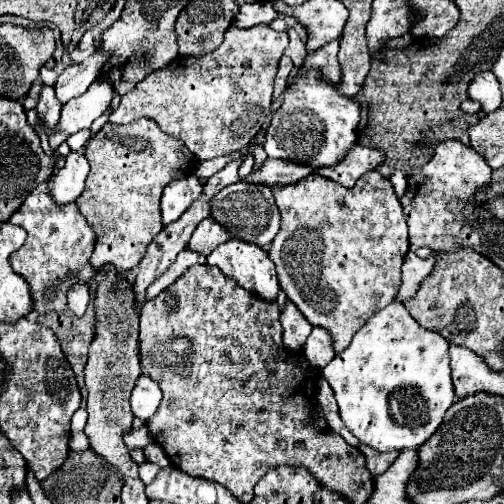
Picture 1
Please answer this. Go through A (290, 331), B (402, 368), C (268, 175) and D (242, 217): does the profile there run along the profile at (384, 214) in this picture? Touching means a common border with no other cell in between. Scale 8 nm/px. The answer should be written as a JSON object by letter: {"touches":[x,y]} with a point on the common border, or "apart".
{"A":{"touches":[301,312]},"B":{"touches":[363,325]},"C":{"touches":[295,182]},"D":{"touches":[279,218]}}

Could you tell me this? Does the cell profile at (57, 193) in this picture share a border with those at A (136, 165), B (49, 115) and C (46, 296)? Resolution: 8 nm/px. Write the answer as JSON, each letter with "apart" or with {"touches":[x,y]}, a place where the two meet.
{"A":{"touches":[87,174]},"B":"apart","C":{"touches":[52,198]}}

